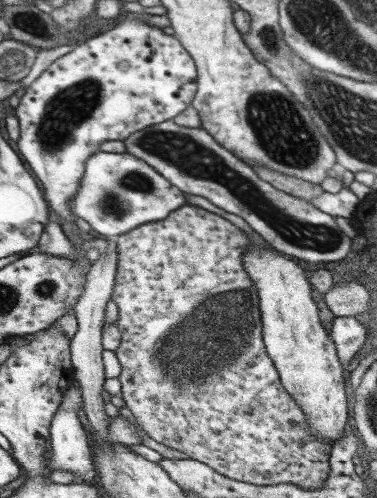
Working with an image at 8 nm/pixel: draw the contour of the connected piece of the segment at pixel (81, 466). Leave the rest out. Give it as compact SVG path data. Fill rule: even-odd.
M73 386L66 394L63 408L60 407L58 414L52 419L52 444L48 456L50 470L68 470L68 472L75 474L77 481L85 482L86 480L92 480L97 472L94 472L94 466L92 466L92 450L90 450L88 436L86 436L86 432L82 428L82 422L78 418L78 408L82 406L80 391L81 389Z

